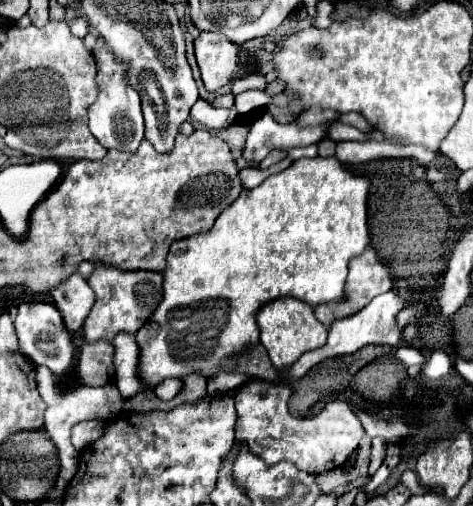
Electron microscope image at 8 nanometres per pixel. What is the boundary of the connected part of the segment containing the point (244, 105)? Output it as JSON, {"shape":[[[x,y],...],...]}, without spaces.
{"shape":[[[250,89],[250,91],[244,91],[244,93],[236,95],[236,111],[238,111],[238,115],[246,115],[246,113],[250,113],[250,111],[254,111],[254,109],[266,105],[266,103],[274,103],[274,105],[278,105],[278,107],[284,107],[286,101],[288,101],[288,99],[286,99],[284,95],[268,97],[268,95],[262,93],[262,91]]]}

